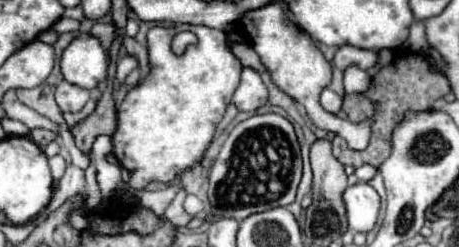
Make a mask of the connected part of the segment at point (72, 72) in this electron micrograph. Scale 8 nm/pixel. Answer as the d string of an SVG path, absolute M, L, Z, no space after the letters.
M77 36L63 50L61 72L67 82L93 90L107 76L109 56L95 36Z

